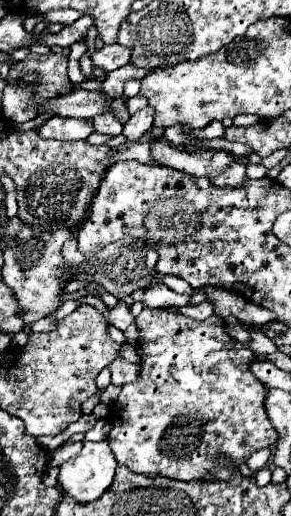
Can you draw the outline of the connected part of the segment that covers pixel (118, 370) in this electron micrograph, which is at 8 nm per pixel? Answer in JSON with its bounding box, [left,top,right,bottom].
[108,359,140,387]

